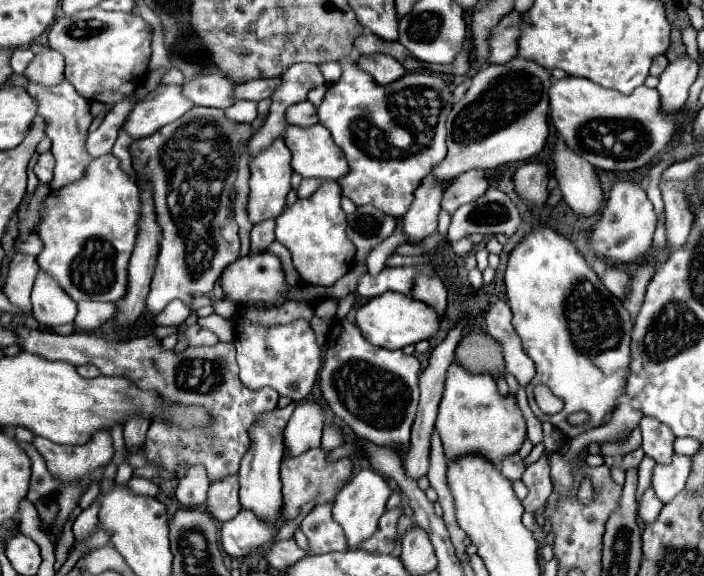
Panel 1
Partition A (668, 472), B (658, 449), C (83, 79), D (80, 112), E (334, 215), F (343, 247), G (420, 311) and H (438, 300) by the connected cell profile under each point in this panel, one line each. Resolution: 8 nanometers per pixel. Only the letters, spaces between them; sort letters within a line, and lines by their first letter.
A
B
C
D
E F
G
H

